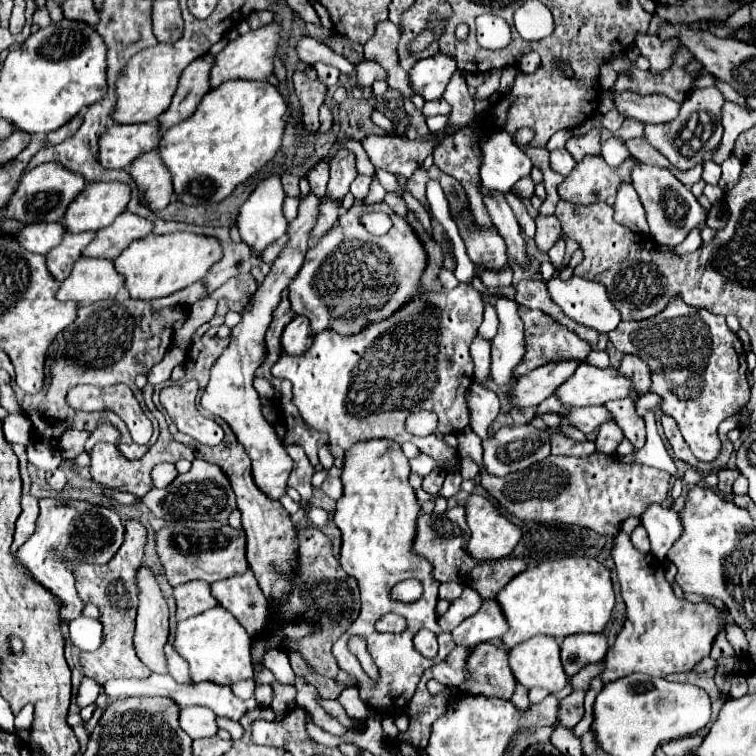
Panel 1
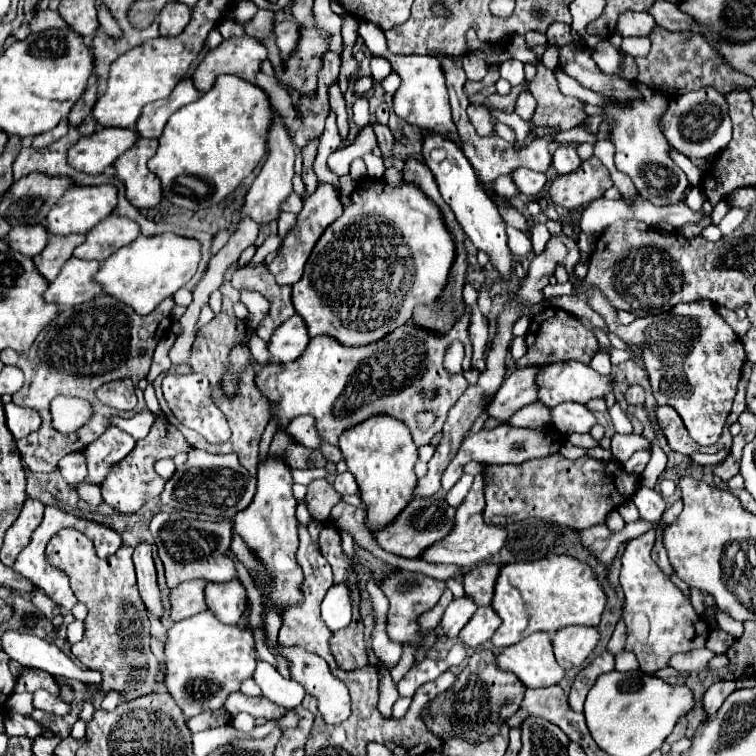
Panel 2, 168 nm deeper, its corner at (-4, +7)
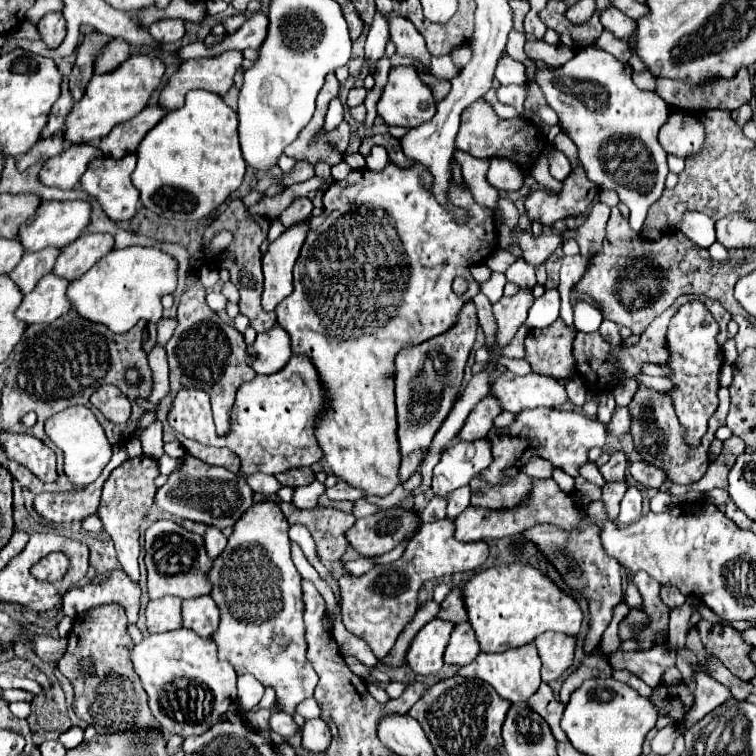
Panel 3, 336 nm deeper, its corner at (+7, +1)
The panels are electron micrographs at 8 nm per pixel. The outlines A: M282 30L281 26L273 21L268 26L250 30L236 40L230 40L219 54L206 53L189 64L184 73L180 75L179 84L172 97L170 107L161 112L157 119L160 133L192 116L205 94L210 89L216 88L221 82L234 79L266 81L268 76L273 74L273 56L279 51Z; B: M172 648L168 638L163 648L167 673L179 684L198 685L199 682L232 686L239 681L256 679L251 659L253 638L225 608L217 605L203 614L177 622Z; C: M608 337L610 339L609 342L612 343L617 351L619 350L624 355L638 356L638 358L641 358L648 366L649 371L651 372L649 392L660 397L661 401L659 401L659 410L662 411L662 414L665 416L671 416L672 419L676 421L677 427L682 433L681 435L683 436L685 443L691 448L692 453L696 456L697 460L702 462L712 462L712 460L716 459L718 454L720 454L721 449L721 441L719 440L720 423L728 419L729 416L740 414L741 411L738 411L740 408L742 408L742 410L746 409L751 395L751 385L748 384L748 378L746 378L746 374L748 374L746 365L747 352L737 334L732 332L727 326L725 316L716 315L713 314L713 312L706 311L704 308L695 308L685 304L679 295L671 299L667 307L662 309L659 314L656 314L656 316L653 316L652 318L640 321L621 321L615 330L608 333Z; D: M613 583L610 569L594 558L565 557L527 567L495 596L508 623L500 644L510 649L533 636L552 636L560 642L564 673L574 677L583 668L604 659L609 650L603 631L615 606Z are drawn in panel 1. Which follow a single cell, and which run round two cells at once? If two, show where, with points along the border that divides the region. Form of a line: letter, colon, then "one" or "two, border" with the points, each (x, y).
A: two, border (213, 55), (208, 77), (208, 83), (211, 88)
B: two, border (174, 647), (176, 653), (187, 664), (188, 678), (191, 684)
C: one
D: two, border (602, 633), (572, 633), (560, 642)

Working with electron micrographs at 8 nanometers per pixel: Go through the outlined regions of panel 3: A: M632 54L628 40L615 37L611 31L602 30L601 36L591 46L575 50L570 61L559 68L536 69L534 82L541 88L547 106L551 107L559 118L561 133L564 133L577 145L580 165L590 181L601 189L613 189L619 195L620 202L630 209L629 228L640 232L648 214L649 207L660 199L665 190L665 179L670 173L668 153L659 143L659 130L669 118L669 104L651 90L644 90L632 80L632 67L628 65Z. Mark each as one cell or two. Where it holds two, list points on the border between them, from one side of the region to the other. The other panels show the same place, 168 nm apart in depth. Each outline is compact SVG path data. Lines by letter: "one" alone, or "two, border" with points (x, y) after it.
A: two, border (591, 46), (604, 50), (627, 64)

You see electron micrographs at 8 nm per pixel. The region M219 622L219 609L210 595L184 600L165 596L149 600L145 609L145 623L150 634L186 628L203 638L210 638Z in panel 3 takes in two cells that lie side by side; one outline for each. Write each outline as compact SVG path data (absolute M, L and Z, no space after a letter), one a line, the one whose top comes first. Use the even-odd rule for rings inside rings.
M210 595L182 600L181 616L182 628L203 638L210 638L220 622L219 609Z
M175 596L149 600L145 609L147 631L158 634L182 628L181 606L181 598Z

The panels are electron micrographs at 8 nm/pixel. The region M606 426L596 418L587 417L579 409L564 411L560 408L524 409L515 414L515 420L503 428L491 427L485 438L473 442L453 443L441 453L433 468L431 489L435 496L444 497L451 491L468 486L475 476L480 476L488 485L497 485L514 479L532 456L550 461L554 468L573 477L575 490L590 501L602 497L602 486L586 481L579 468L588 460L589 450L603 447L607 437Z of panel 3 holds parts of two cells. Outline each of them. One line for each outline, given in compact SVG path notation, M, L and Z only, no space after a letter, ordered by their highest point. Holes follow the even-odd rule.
M560 408L524 409L515 414L515 420L503 428L491 427L485 434L485 440L491 443L493 462L480 477L488 485L497 485L514 479L522 472L523 467L532 456L550 461L554 468L560 469L566 475L573 477L575 490L590 501L602 497L602 486L586 481L579 468L588 460L589 450L593 447L603 447L607 437L606 426L596 418L587 417L579 409L564 411Z
M488 440L457 441L441 453L439 462L433 468L430 488L435 496L445 498L451 491L468 486L492 462L491 443Z

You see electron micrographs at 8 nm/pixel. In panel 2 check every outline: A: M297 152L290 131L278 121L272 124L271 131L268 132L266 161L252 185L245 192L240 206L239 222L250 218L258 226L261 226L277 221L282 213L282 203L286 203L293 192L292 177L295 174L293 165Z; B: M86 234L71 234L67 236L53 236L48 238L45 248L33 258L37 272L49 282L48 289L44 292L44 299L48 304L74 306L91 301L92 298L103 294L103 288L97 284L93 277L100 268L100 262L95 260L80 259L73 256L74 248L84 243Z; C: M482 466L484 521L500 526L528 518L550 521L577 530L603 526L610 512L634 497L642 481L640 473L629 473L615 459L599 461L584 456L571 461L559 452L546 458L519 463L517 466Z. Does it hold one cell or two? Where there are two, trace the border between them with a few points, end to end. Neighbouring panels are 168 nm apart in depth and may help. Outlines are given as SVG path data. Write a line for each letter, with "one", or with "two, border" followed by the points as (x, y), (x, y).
A: one
B: two, border (72, 256), (63, 263), (59, 272), (49, 282)
C: one

